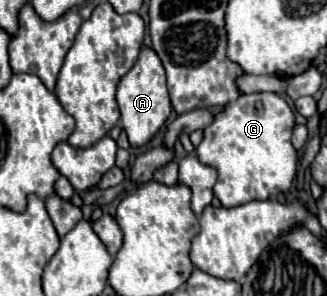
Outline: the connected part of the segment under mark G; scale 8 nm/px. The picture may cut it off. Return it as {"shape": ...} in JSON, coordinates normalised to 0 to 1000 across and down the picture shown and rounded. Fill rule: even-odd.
{"shape":[[[826,307],[746,314],[654,389],[654,409],[624,436],[599,524],[618,551],[648,557],[667,578],[654,659],[673,672],[679,699],[826,672],[893,632],[911,544],[911,517],[887,483],[899,422],[905,389],[881,341]]]}

